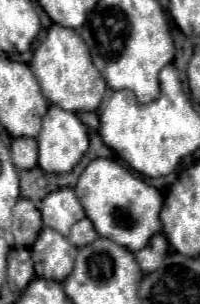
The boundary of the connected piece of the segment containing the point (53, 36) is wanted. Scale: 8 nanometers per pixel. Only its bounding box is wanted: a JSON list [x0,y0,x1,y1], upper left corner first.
[29,24,107,112]

